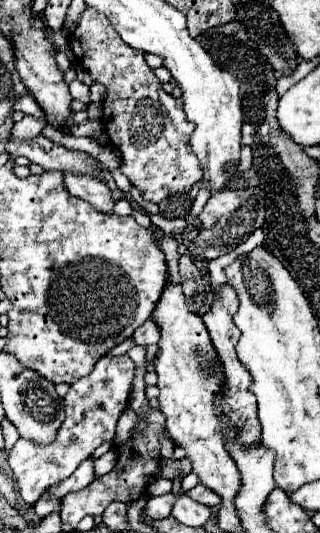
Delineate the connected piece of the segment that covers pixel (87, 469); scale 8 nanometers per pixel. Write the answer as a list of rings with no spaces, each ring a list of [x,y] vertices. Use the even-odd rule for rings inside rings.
[[[92,458],[84,460],[84,462],[78,466],[78,470],[76,470],[76,472],[74,472],[70,478],[62,480],[60,484],[50,486],[48,490],[50,490],[50,492],[54,492],[58,498],[66,496],[68,492],[82,490],[84,486],[88,486],[88,484],[94,480],[94,468],[92,468],[92,464],[94,464],[94,460],[92,460]]]

